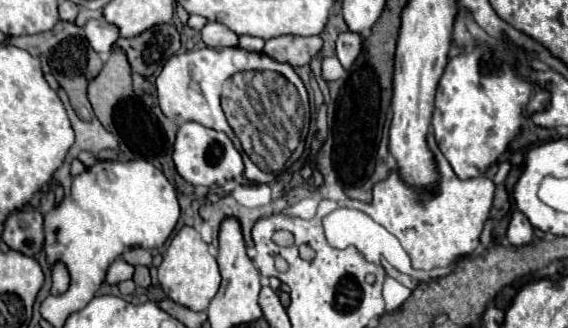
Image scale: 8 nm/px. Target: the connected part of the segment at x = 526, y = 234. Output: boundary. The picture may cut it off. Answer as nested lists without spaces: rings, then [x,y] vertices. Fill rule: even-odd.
[[[514,211],[510,225],[508,225],[508,231],[506,231],[506,237],[514,247],[522,247],[522,245],[528,245],[532,241],[534,227],[530,225],[530,221],[526,219],[524,213]]]

